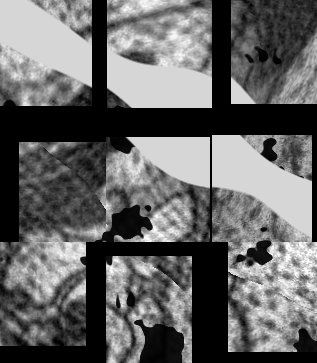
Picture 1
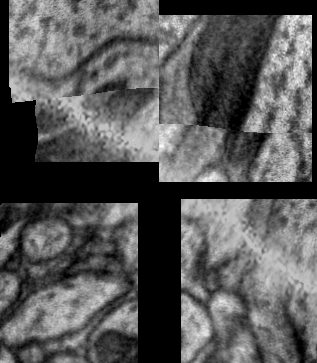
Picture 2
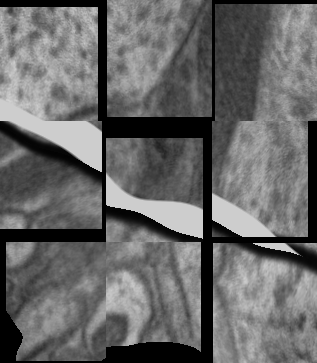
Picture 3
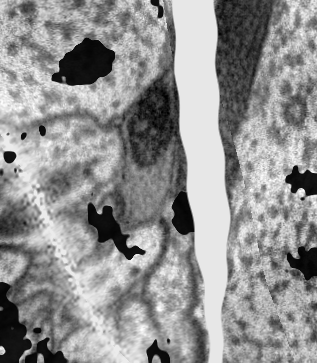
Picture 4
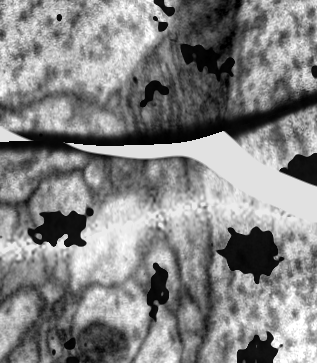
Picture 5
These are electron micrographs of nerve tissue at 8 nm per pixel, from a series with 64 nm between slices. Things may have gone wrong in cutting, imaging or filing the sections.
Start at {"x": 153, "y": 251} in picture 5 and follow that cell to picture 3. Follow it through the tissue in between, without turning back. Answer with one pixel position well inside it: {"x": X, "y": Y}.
{"x": 175, "y": 306}

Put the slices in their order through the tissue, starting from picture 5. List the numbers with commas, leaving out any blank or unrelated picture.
5, 4, 3, 2, 1

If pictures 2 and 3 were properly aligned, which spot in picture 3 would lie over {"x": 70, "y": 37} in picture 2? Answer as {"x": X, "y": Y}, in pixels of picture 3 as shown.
{"x": 48, "y": 95}

